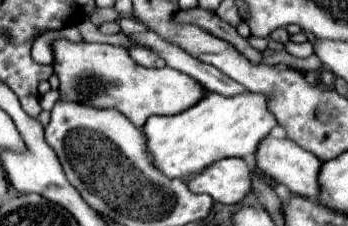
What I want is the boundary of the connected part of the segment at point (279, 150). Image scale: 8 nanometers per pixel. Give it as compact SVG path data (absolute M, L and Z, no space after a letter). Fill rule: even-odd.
M267 136L267 138L263 138L259 142L259 146L257 146L253 156L255 156L255 168L261 174L269 176L277 184L285 184L297 196L305 196L309 200L317 198L317 190L319 190L317 172L321 168L321 160L317 156L313 156L311 152L307 152L305 148L301 148L299 144L295 144L293 140L287 140L287 138L279 140L279 138Z

